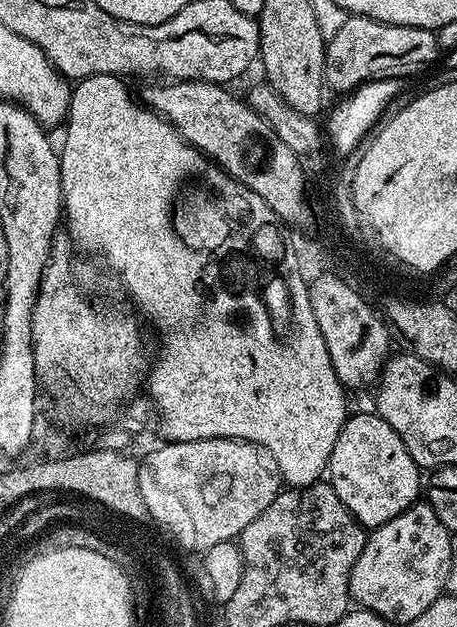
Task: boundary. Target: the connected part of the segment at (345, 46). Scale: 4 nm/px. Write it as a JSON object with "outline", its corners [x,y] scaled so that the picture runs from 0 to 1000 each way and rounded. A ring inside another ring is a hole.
{"outline":[[[759,26],[753,43],[720,59],[713,69],[711,134],[733,142],[740,152],[764,152],[783,137],[805,129],[840,128],[845,123],[893,126],[904,116],[923,116],[963,89],[958,56],[952,48],[893,43],[891,40],[851,40],[803,27]]]}

